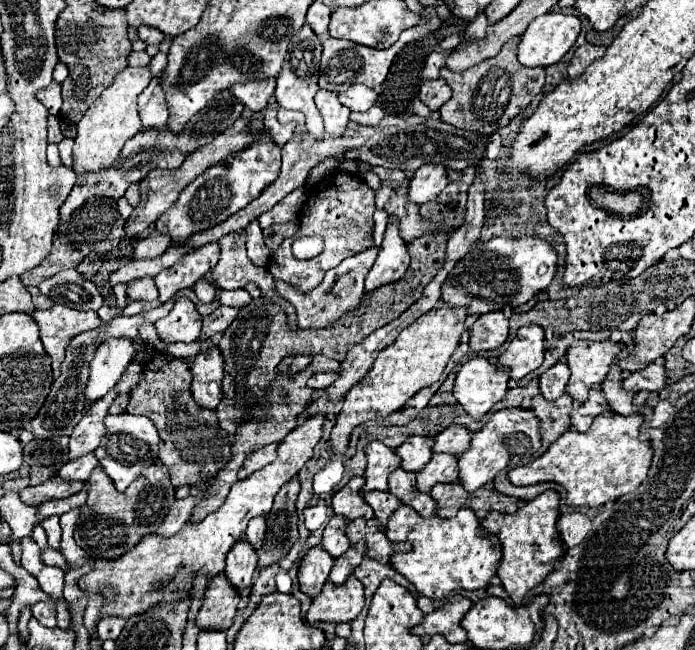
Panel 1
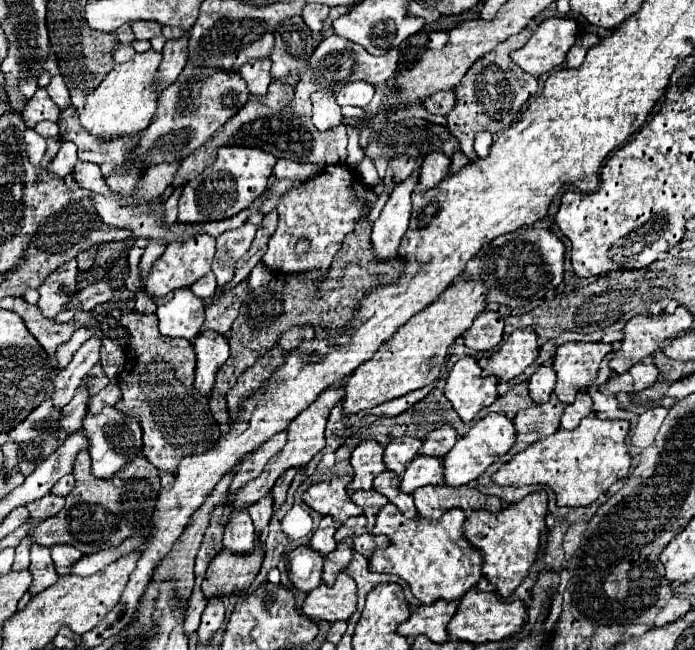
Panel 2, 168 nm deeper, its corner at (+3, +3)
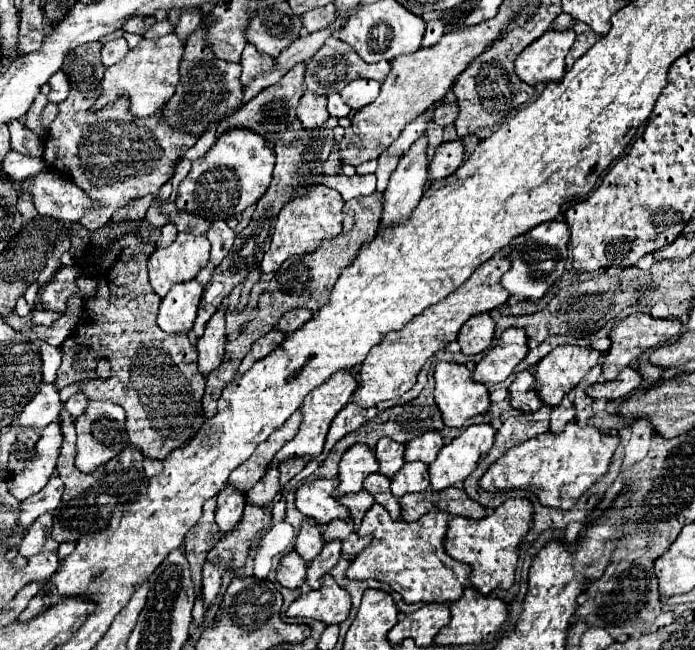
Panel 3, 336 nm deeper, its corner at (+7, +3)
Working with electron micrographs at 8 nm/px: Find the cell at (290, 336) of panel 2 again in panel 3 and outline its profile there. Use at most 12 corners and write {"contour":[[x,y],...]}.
{"contour":[[305,308],[285,314],[277,328],[287,336],[301,328],[313,314]]}

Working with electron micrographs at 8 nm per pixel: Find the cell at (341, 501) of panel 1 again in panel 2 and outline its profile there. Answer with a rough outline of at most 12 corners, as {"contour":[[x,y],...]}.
{"contour":[[351,476],[313,484],[303,502],[341,524],[361,516],[347,494]]}

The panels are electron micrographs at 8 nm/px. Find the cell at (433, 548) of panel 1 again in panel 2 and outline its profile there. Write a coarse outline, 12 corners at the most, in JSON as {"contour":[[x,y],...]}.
{"contour":[[379,510],[371,572],[403,578],[417,600],[459,600],[483,556],[463,510],[439,520]]}

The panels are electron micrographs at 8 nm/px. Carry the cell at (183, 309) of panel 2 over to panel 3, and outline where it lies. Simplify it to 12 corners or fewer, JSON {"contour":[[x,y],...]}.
{"contour":[[191,280],[161,300],[157,324],[189,334],[203,288]]}

